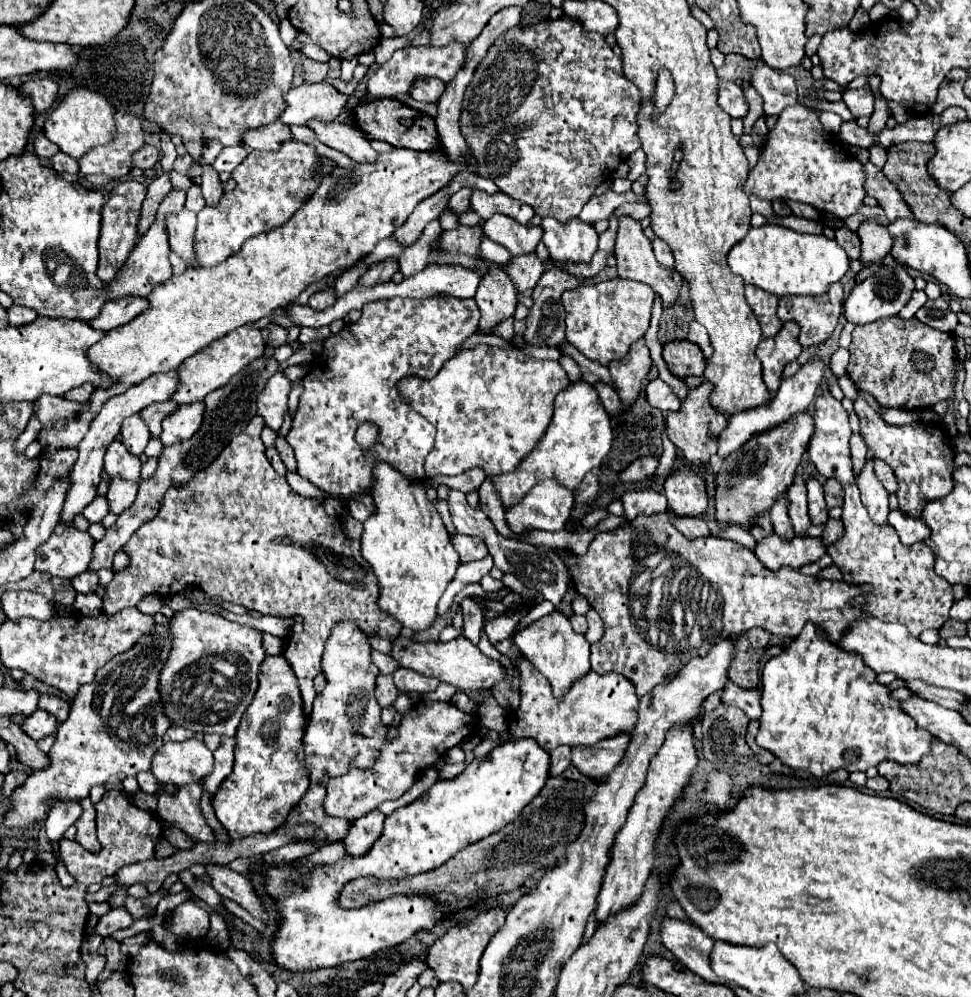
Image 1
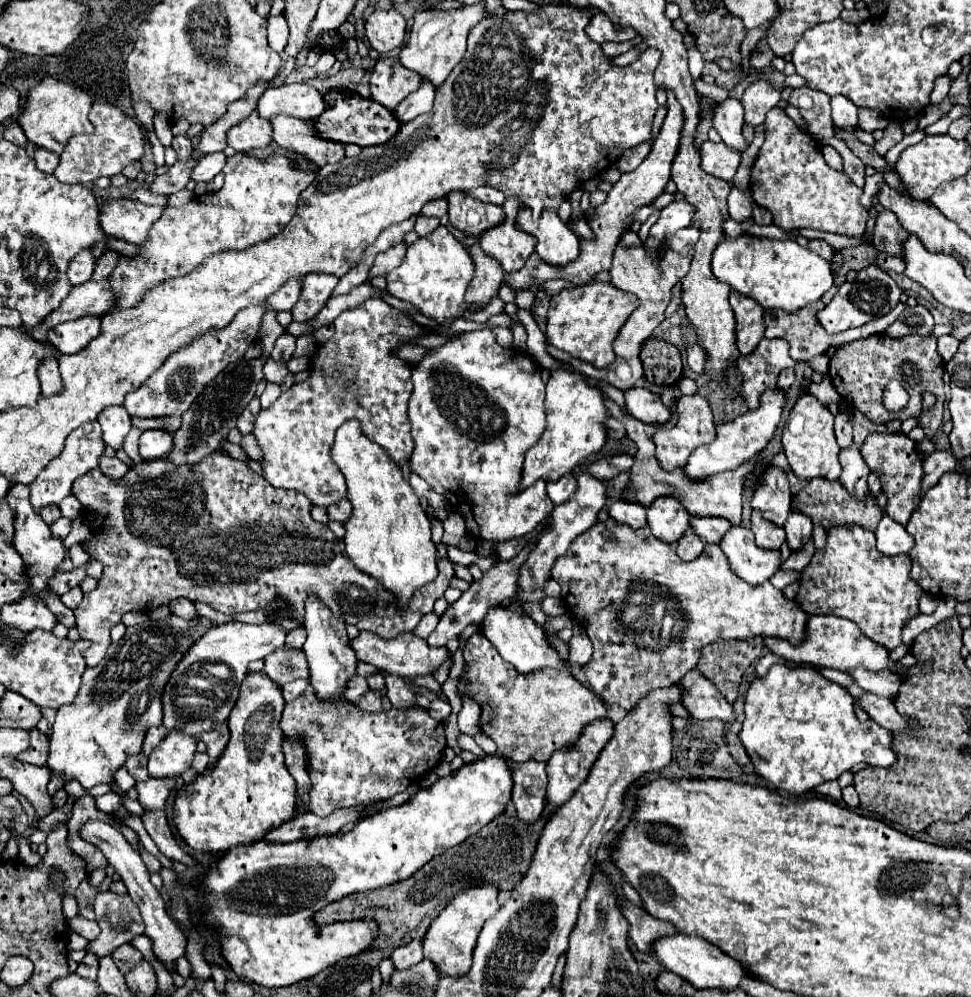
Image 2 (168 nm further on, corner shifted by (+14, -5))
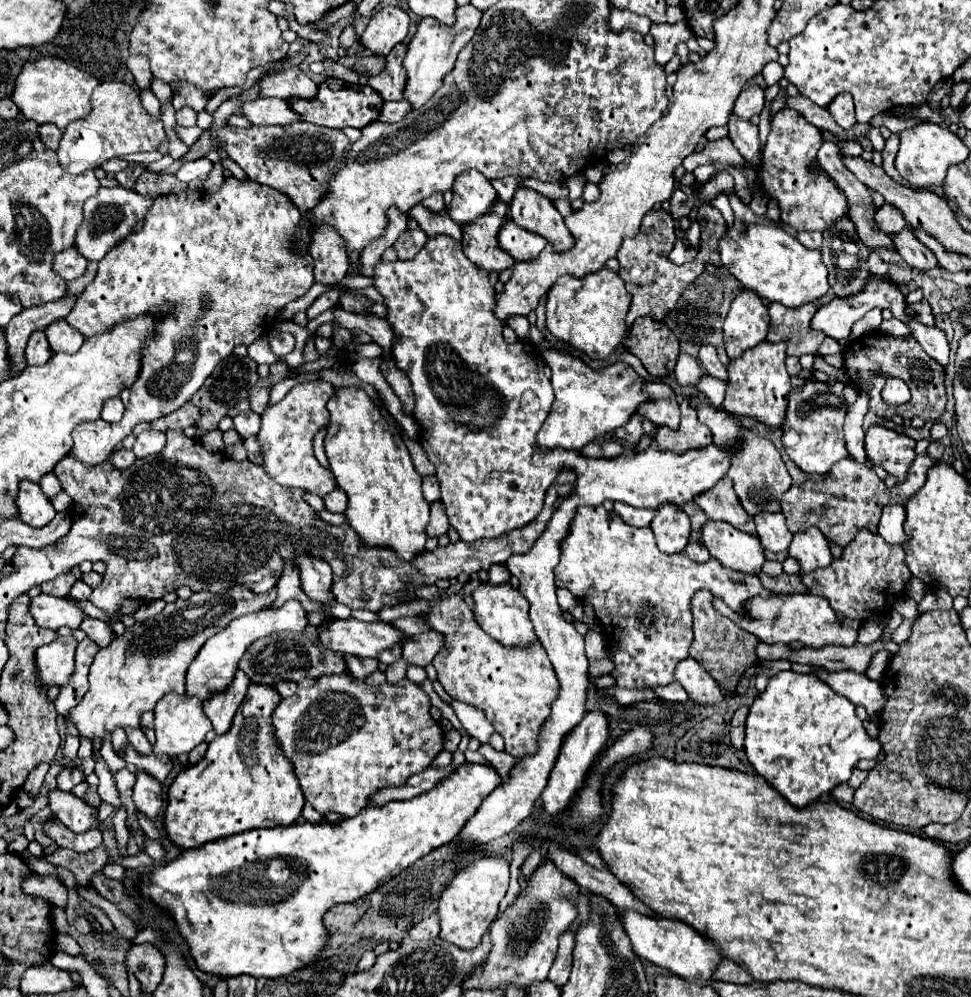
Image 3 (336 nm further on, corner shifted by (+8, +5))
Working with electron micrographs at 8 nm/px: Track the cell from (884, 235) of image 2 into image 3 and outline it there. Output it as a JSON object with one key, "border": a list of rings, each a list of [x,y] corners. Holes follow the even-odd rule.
{"border":[[[904,227],[900,233],[890,235],[890,237],[892,237],[894,249],[900,253],[900,257],[910,267],[914,267],[914,269],[934,269],[938,265],[936,255],[916,239],[912,227]]]}

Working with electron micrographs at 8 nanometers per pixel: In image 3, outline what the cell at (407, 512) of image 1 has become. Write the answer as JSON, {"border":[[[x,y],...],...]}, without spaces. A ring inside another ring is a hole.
{"border":[[[338,387],[332,401],[328,401],[328,411],[330,425],[326,431],[324,447],[338,487],[348,493],[348,509],[344,513],[350,527],[358,533],[360,541],[366,547],[390,549],[402,561],[416,559],[424,551],[424,545],[428,541],[426,525],[430,517],[430,505],[422,495],[422,477],[416,473],[402,437],[390,423],[386,423],[368,393],[360,387]]]}

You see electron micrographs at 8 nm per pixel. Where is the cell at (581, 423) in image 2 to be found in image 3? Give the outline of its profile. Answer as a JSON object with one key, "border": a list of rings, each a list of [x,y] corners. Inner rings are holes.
{"border":[[[544,349],[542,357],[552,369],[552,387],[556,395],[552,411],[536,437],[542,451],[552,451],[558,447],[580,451],[596,437],[628,423],[628,417],[642,401],[648,399],[648,393],[642,391],[642,377],[638,377],[638,373],[622,361],[604,369],[590,369],[580,357],[568,355],[564,351]]]}

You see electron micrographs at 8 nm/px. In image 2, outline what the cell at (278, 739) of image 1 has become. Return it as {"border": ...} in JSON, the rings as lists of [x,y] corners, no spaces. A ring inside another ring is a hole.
{"border":[[[262,671],[250,673],[244,679],[238,701],[228,717],[230,741],[224,753],[214,765],[210,765],[210,769],[198,775],[200,779],[194,779],[192,783],[184,785],[174,799],[172,821],[190,849],[224,853],[234,845],[250,845],[296,815],[296,783],[286,769],[282,753],[282,739],[284,739],[280,731],[282,709],[284,709],[282,689],[276,683],[272,683],[272,679],[268,679]]]}

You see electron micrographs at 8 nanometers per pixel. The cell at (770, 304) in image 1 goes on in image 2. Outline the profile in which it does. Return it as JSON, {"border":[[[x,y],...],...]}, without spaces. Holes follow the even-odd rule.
{"border":[[[730,291],[730,305],[736,317],[736,347],[740,355],[750,355],[764,337],[764,309],[738,291]]]}

